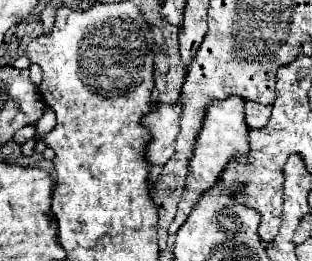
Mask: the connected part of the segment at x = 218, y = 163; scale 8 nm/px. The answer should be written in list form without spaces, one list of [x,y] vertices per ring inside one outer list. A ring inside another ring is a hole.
[[[238,96],[226,98],[226,100],[218,100],[218,102],[212,102],[208,106],[202,130],[200,130],[200,134],[196,138],[194,156],[190,158],[186,188],[184,188],[184,194],[180,198],[176,218],[170,224],[170,230],[168,230],[170,234],[176,234],[180,230],[180,226],[184,224],[184,220],[188,218],[188,214],[192,212],[196,202],[200,200],[200,196],[218,182],[220,174],[226,170],[230,160],[248,156],[248,124],[246,124],[246,118],[244,118],[244,106],[246,106],[246,100],[242,100]]]

